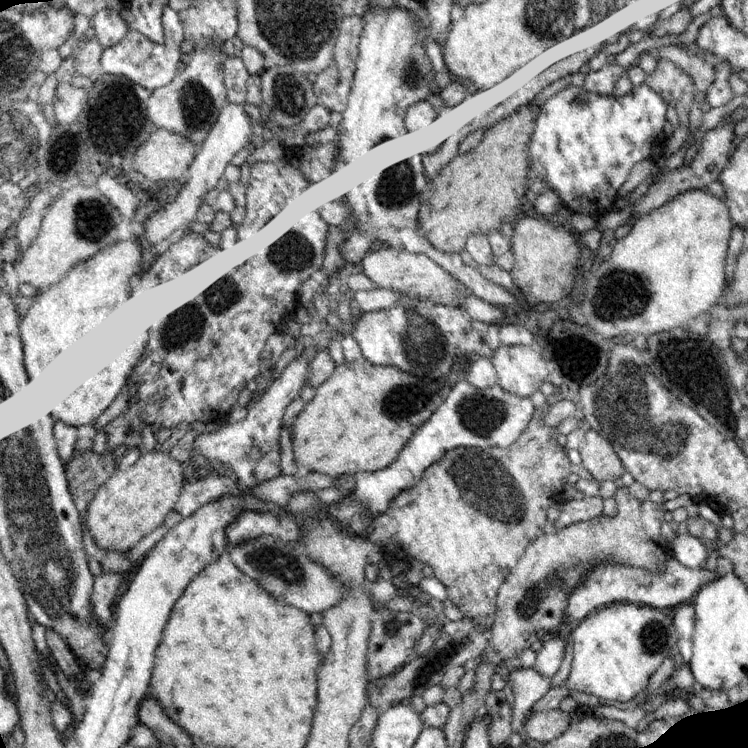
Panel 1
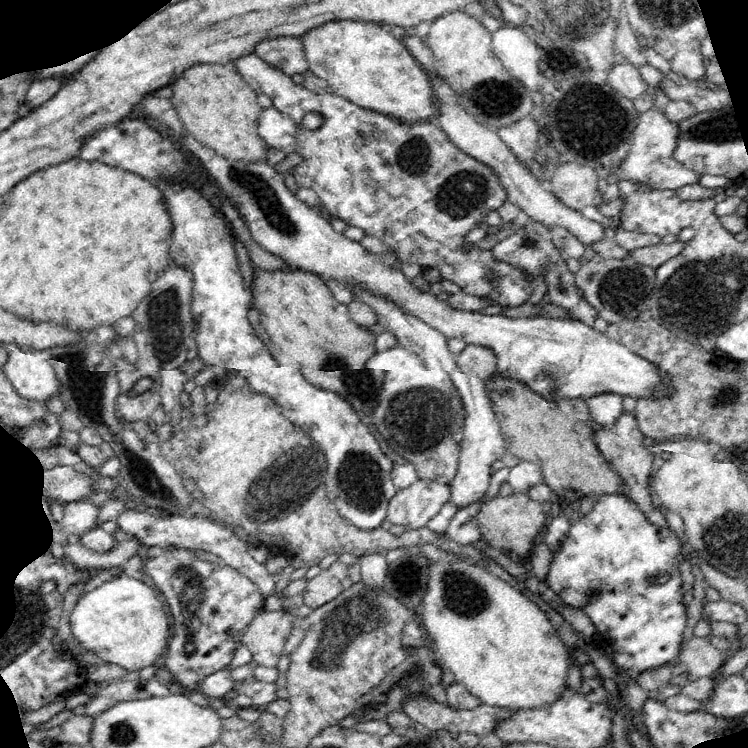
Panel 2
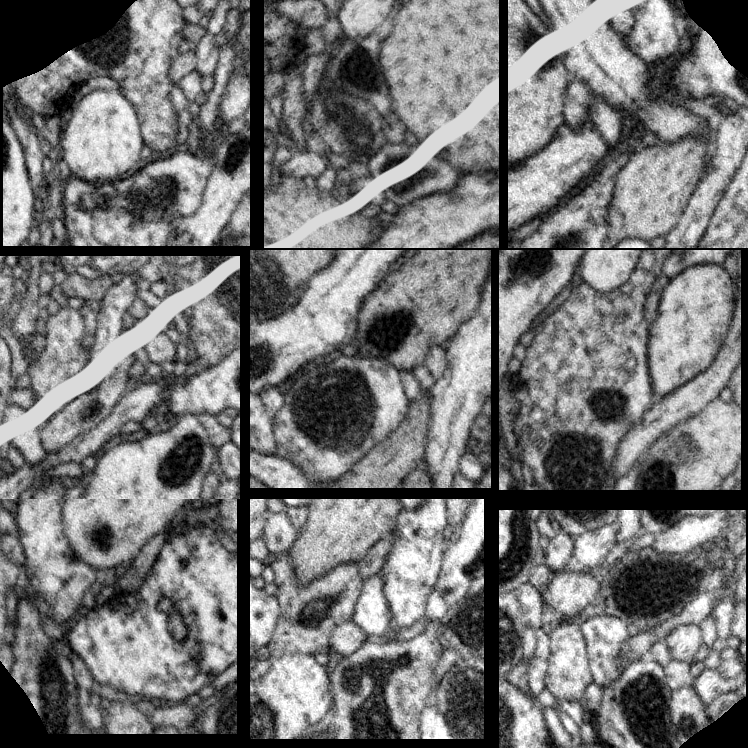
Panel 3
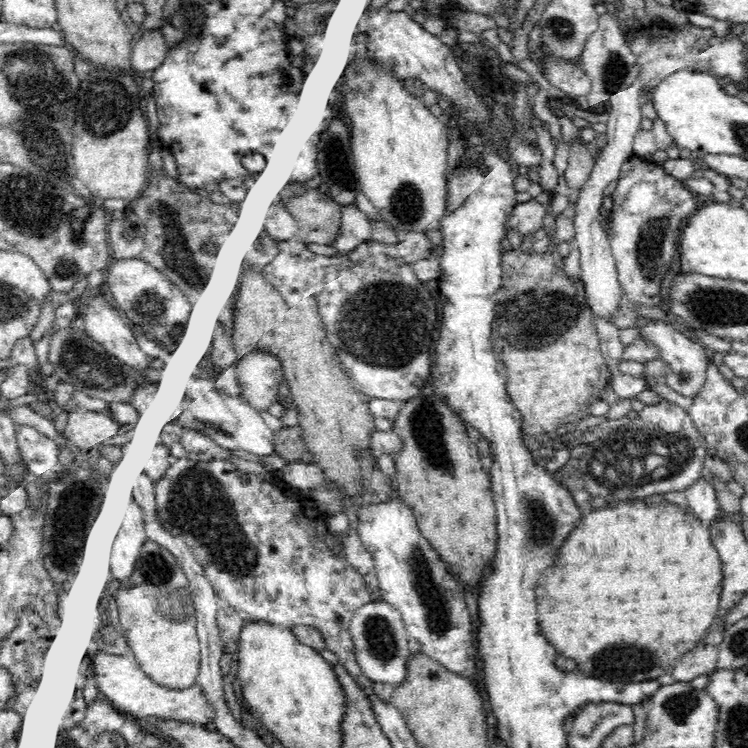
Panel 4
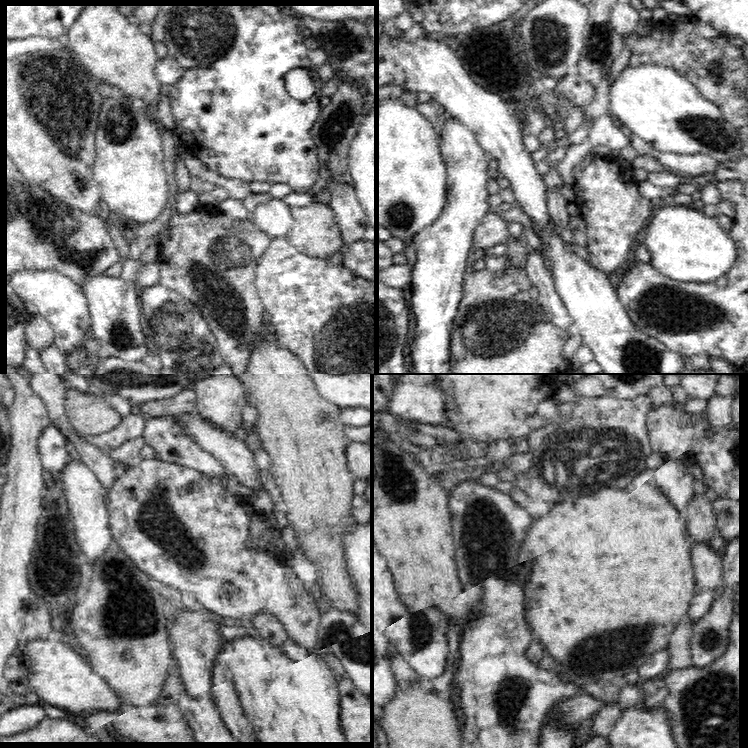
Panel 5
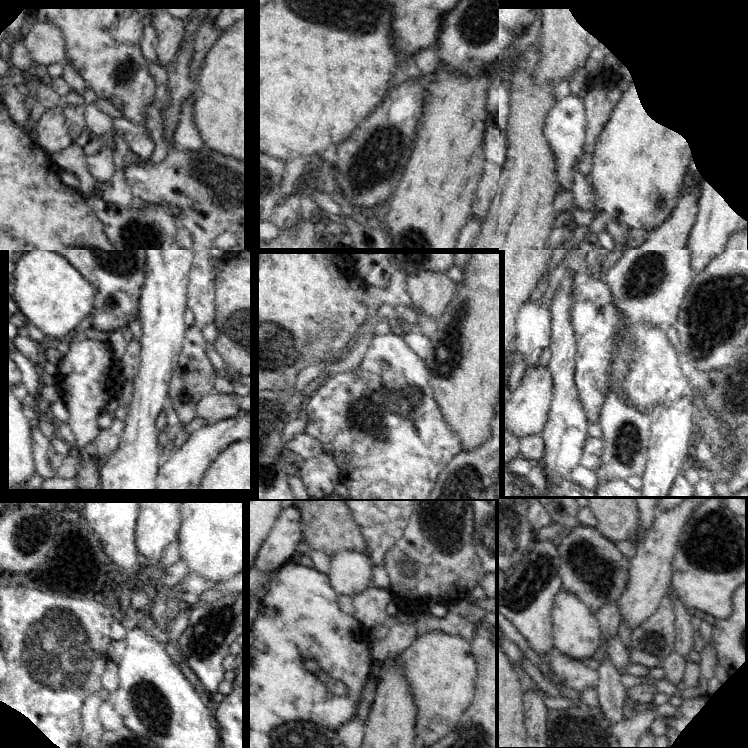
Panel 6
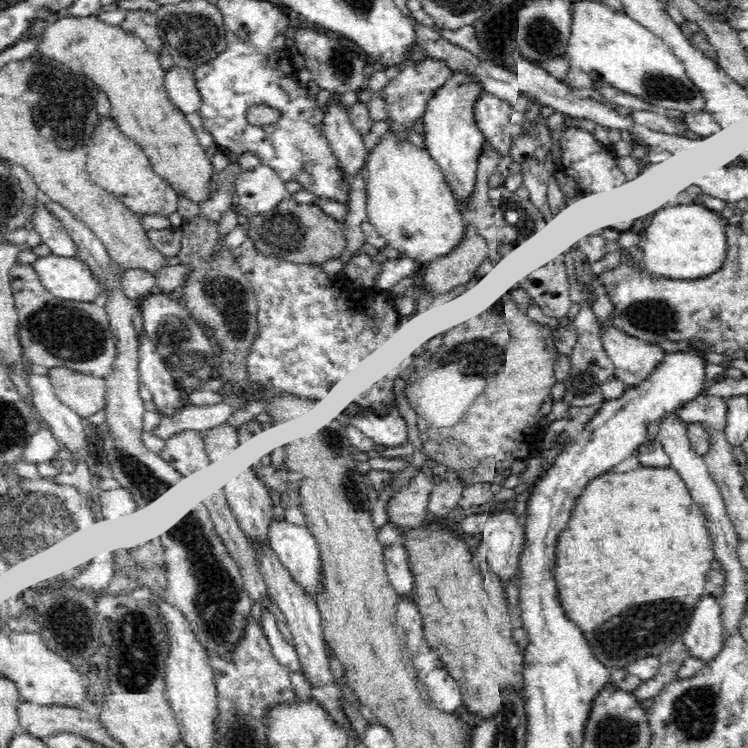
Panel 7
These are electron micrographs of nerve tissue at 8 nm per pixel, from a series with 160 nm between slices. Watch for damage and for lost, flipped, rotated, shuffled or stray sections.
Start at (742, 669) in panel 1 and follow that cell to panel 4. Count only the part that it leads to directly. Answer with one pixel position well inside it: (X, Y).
(699, 113)

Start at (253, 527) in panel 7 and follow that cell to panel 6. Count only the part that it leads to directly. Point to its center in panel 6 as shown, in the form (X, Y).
(526, 411)

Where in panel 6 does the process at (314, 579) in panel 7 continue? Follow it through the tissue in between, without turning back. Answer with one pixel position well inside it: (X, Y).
(533, 329)

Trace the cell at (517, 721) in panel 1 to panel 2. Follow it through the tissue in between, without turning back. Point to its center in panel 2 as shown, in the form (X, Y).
(79, 518)

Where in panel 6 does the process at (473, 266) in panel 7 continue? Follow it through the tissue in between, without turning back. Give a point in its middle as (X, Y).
(212, 407)

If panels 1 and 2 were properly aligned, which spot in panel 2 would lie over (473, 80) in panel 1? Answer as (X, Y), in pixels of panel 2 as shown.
(675, 473)

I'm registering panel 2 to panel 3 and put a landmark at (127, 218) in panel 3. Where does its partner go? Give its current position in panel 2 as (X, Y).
(214, 606)

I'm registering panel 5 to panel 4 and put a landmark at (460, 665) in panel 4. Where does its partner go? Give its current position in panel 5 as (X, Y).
(436, 663)

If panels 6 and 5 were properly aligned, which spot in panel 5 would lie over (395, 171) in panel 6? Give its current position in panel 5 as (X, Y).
(463, 548)

